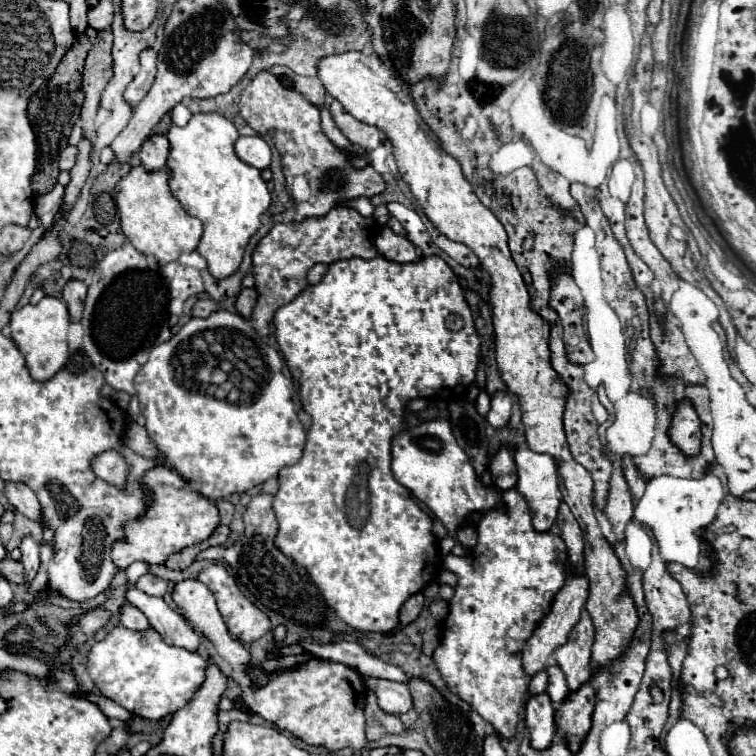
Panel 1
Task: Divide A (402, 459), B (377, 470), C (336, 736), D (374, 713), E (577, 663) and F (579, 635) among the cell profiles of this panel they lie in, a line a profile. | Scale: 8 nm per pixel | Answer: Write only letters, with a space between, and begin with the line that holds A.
A
B
C
D
E F

